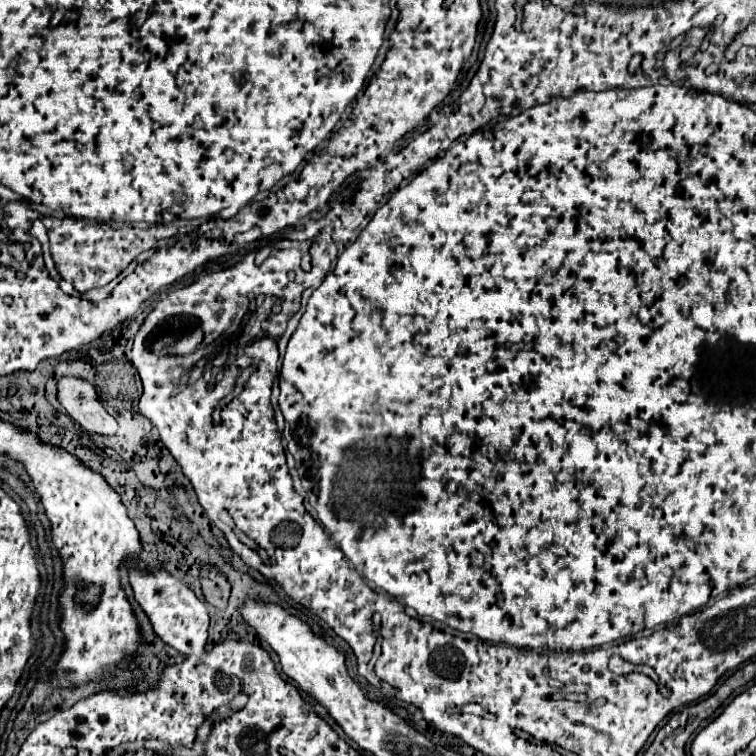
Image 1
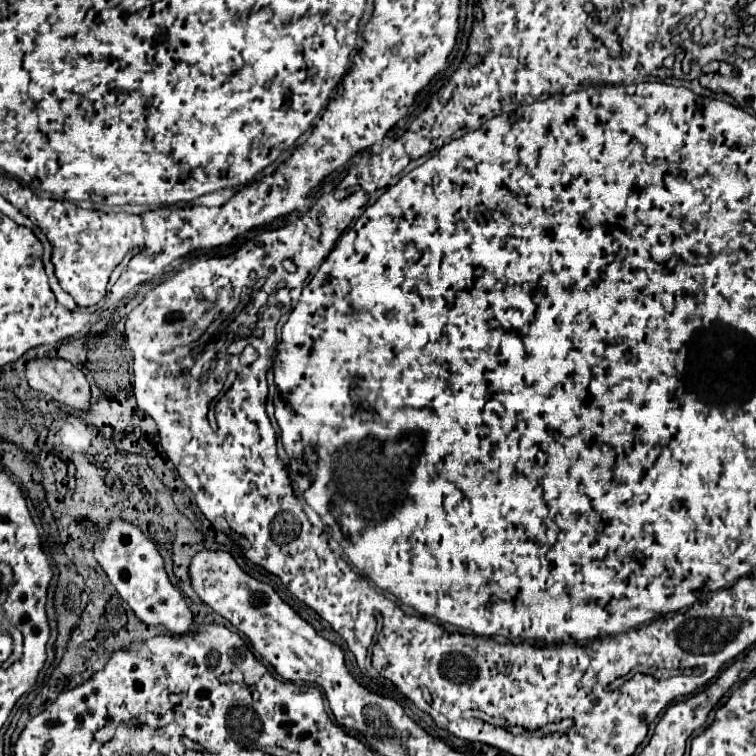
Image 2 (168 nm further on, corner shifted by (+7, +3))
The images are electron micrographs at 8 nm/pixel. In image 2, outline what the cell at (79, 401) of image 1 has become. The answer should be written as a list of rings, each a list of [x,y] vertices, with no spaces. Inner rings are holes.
[[[38,358],[28,364],[28,384],[68,408],[90,410],[90,384],[84,374],[60,358]]]

